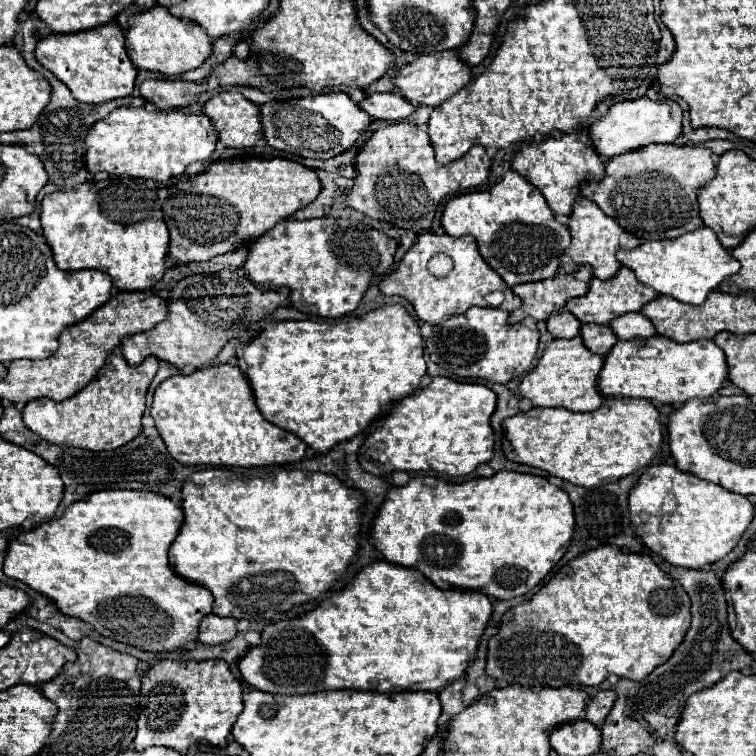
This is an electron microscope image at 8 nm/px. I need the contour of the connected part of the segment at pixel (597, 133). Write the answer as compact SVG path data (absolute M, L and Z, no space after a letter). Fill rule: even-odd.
M647 97L633 99L633 101L617 101L609 107L609 111L589 127L589 137L593 141L593 147L603 157L615 157L625 151L635 151L647 143L673 143L681 135L681 107L675 101L651 101Z

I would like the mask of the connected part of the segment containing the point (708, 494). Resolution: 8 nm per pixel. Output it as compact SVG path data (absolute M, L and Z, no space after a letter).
M651 465L629 491L633 533L675 567L701 569L723 559L741 539L755 515L755 505L739 493L679 471L675 465Z

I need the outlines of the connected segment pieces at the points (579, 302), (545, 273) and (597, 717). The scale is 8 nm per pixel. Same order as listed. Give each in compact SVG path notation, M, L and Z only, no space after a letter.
M621 267L619 273L615 273L615 277L601 281L601 279L593 279L589 283L589 291L581 297L571 299L565 309L569 313L573 313L581 323L599 323L599 325L609 325L615 317L629 313L629 311L641 311L641 307L649 301L653 301L657 297L657 291L651 291L651 287L645 287L643 283L639 283L639 279L635 279L635 273L627 267Z
M507 171L489 189L461 193L449 199L441 215L441 225L451 237L473 235L483 259L509 287L553 277L559 257L571 243L569 229L555 221L541 191L515 171Z
M599 691L589 703L587 703L587 709L585 709L585 719L591 721L595 727L601 727L601 723L605 721L607 713L611 711L613 703L615 703L615 691Z

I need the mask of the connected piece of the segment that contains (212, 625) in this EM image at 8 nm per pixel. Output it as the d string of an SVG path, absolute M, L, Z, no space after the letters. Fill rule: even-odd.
M207 615L199 623L199 635L197 639L205 645L221 645L237 635L235 619L231 617L217 617L217 615Z

